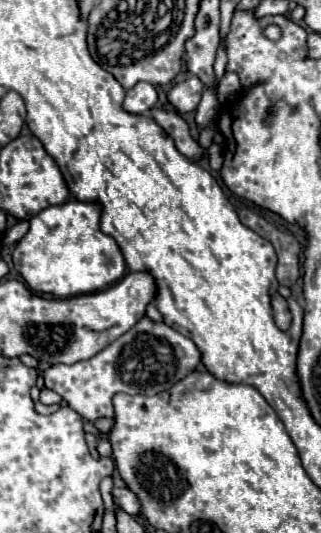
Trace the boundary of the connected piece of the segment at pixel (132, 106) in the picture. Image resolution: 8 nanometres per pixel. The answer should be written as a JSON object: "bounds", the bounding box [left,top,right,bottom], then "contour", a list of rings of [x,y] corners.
{"bounds":[123,83,157,113],"contour":[[[137,83],[133,89],[127,91],[123,109],[129,113],[145,113],[151,111],[157,103],[157,91],[151,83]]]}

